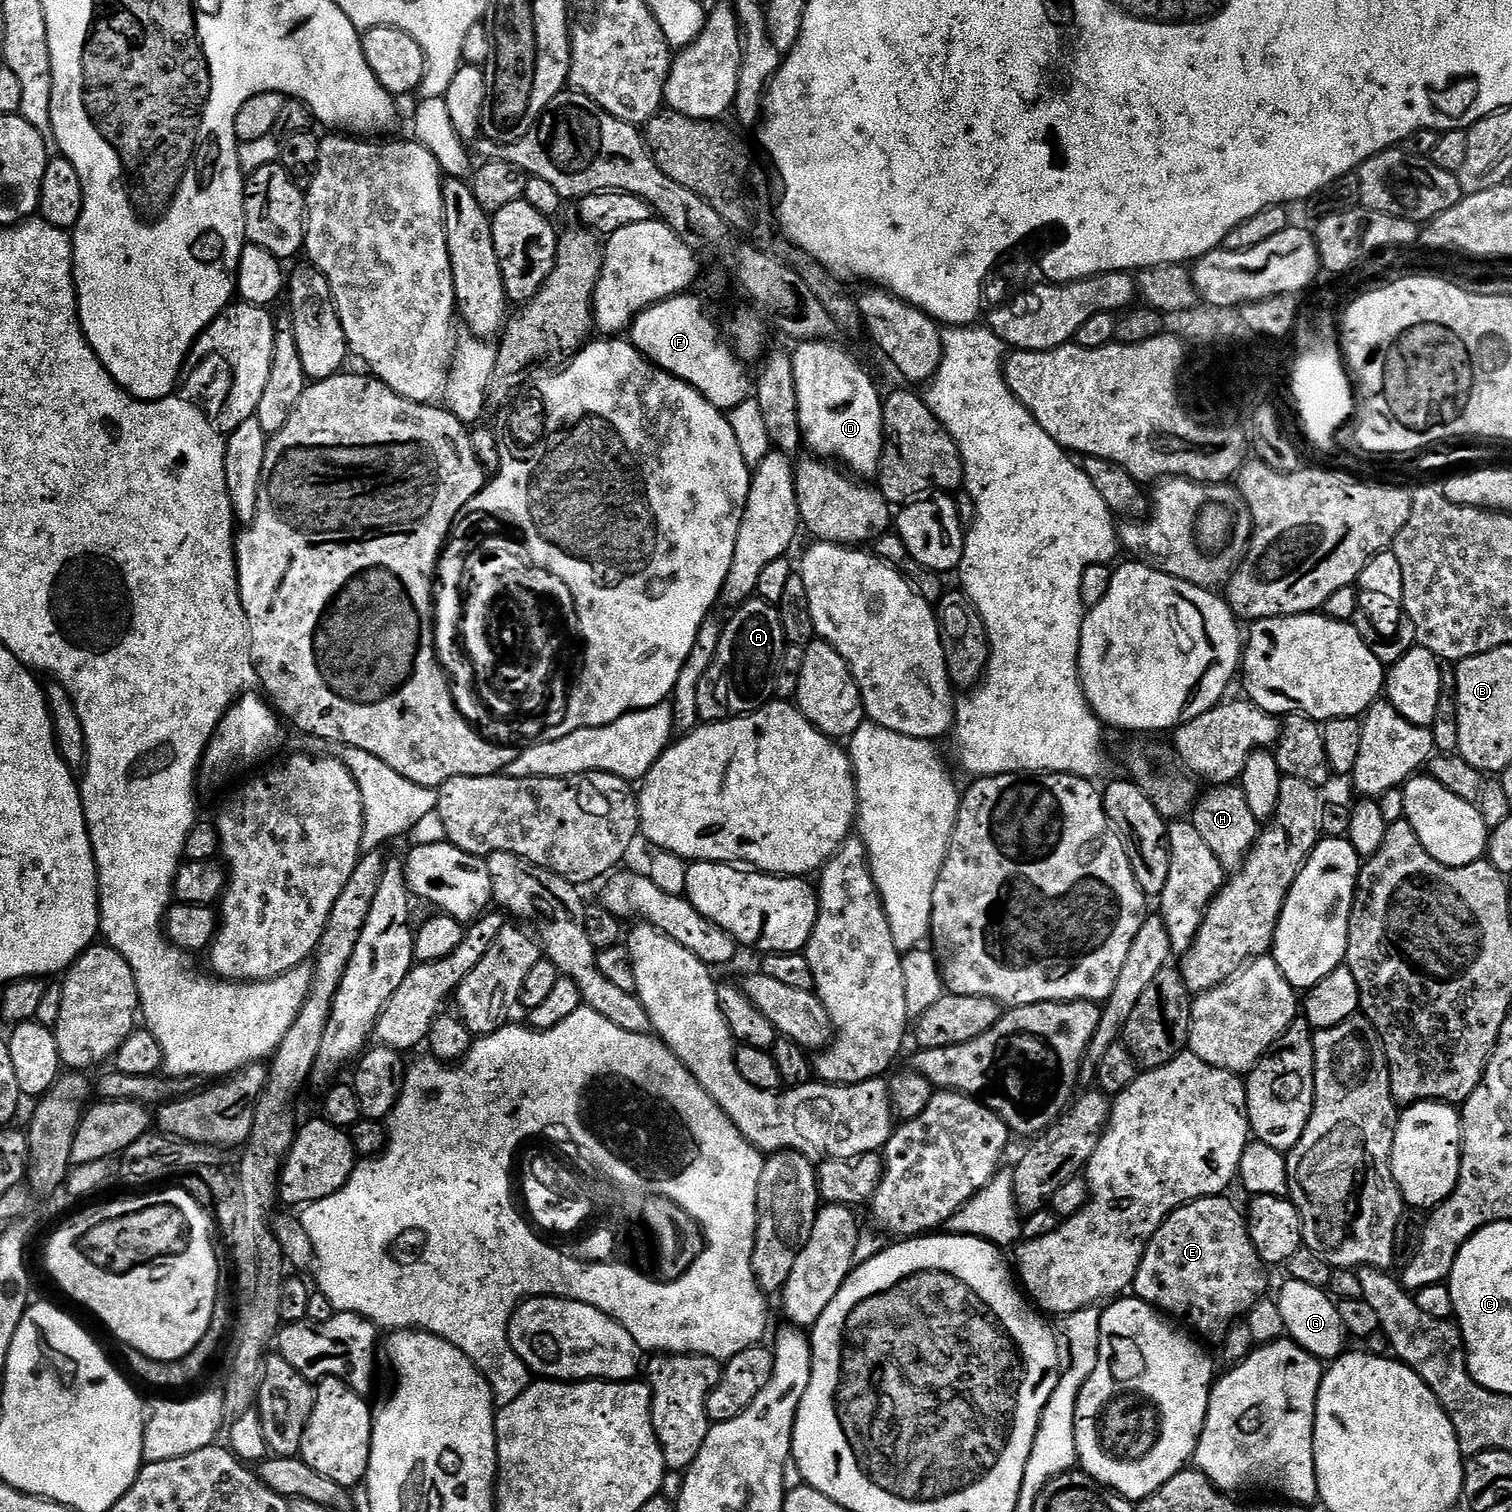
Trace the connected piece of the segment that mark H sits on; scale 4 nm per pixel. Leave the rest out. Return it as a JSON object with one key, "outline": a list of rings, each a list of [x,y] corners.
{"outline":[[[1236,784],[1209,787],[1209,792],[1199,797],[1196,807],[1190,813],[1190,822],[1198,834],[1202,834],[1206,846],[1214,858],[1224,867],[1225,873],[1232,874],[1243,868],[1244,860],[1256,845],[1256,837],[1262,831],[1261,821],[1254,818],[1246,803],[1246,794]]]}

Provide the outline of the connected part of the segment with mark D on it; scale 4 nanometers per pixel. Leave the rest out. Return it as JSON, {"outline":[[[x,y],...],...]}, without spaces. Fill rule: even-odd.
{"outline":[[[827,339],[823,340],[805,340],[803,342],[797,343],[795,345],[796,349],[791,349],[790,355],[792,358],[792,365],[794,366],[794,382],[796,383],[796,389],[798,390],[798,418],[800,419],[800,425],[802,426],[802,434],[804,435],[804,444],[806,445],[806,448],[809,448],[811,455],[816,458],[831,458],[833,461],[839,462],[853,477],[856,478],[872,478],[877,475],[880,471],[880,459],[882,458],[882,454],[884,453],[884,405],[882,403],[882,392],[879,392],[878,389],[876,389],[877,381],[873,379],[871,380],[870,377],[868,377],[868,372],[866,369],[863,368],[862,365],[859,364],[858,361],[855,360],[854,357],[851,356],[848,352],[843,352],[842,349],[839,348],[838,345],[832,344],[836,342],[829,342]]]}

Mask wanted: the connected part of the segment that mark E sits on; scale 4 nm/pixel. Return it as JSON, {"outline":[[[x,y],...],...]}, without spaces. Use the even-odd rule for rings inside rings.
{"outline":[[[1227,1195],[1207,1196],[1174,1209],[1145,1244],[1144,1256],[1140,1259],[1131,1287],[1135,1299],[1145,1300],[1169,1317],[1188,1319],[1189,1326],[1193,1328],[1191,1331],[1197,1337],[1205,1336],[1216,1341],[1232,1329],[1239,1316],[1241,1319],[1262,1299],[1268,1288],[1268,1276],[1264,1273],[1267,1272],[1266,1265],[1260,1261],[1260,1255],[1248,1237],[1245,1213],[1241,1209],[1239,1212],[1228,1199]]]}

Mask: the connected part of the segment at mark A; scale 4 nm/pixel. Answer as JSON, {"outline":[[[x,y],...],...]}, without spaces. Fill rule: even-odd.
{"outline":[[[753,598],[737,607],[723,625],[720,633],[720,645],[714,654],[714,662],[710,670],[702,678],[698,686],[698,710],[700,719],[704,722],[730,720],[733,716],[746,716],[757,712],[769,703],[774,696],[774,682],[780,671],[780,662],[786,647],[779,607],[767,604],[762,599]]]}

